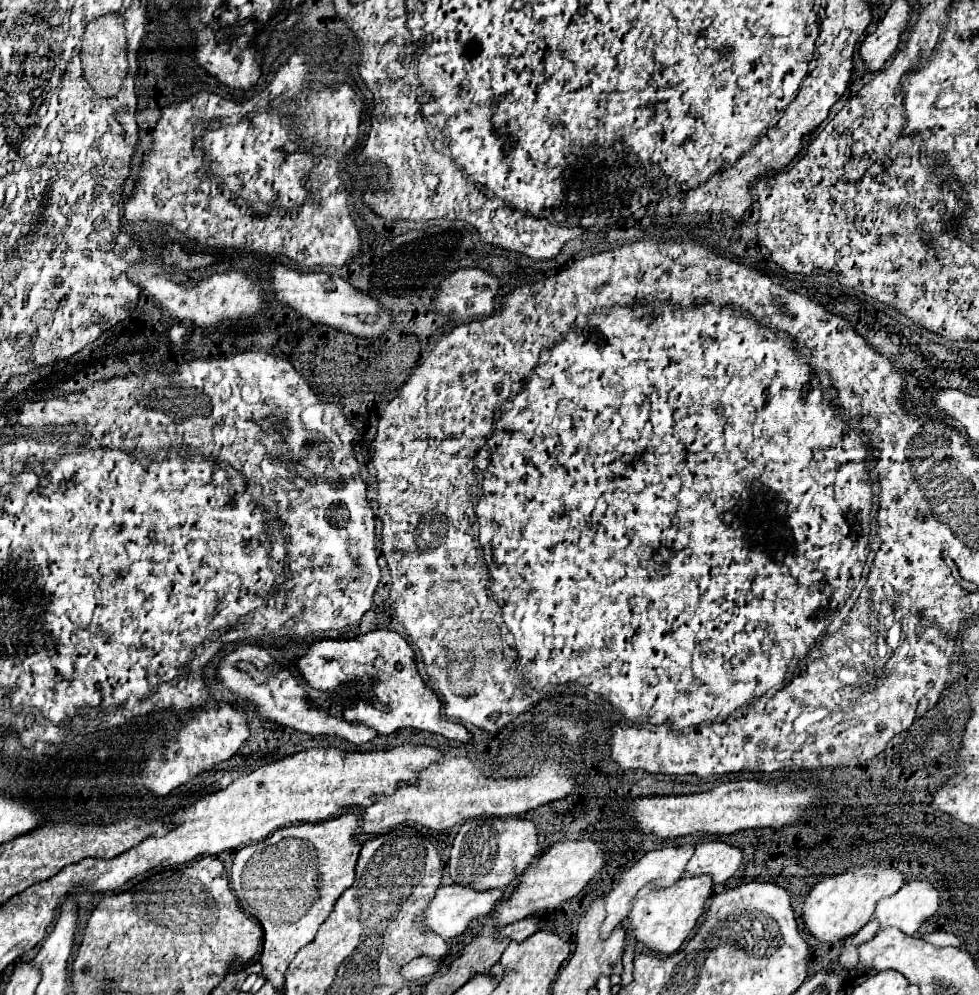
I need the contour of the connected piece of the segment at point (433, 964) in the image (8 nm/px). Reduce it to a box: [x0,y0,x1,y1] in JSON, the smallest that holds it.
[402,957,440,979]

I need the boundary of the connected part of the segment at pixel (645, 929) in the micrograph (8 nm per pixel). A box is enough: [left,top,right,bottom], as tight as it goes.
[628,875,714,953]

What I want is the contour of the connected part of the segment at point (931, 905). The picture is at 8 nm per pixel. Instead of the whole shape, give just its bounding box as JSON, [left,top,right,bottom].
[874,881,940,935]

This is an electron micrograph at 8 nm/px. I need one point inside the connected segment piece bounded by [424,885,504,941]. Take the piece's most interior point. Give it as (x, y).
(453, 908)

